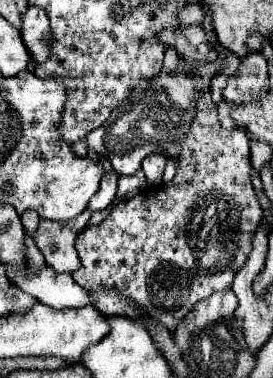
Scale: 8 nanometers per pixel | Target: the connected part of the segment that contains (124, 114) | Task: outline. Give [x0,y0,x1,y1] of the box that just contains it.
[87,57,223,183]

